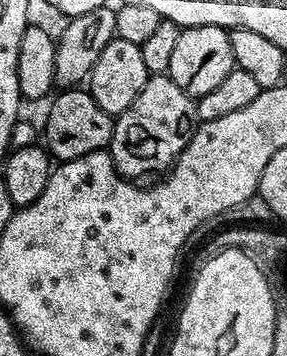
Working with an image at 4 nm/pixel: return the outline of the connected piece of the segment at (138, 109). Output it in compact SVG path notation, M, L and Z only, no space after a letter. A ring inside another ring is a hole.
M169 73L152 74L146 79L144 88L140 88L140 96L128 104L123 114L114 118L108 152L122 177L142 180L145 174L169 171L178 154L184 152L192 140L195 129L195 99L189 98L184 88L170 79Z

